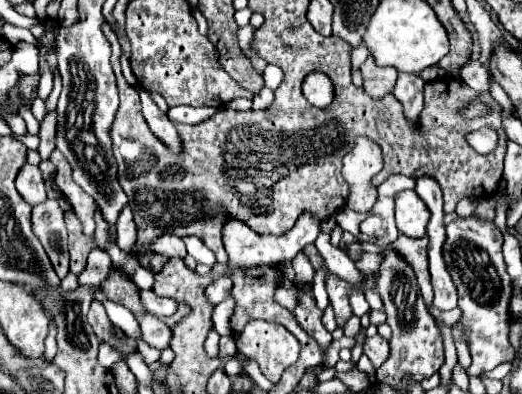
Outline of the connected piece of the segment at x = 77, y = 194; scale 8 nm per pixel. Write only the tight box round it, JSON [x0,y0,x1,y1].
[51,149,95,234]

